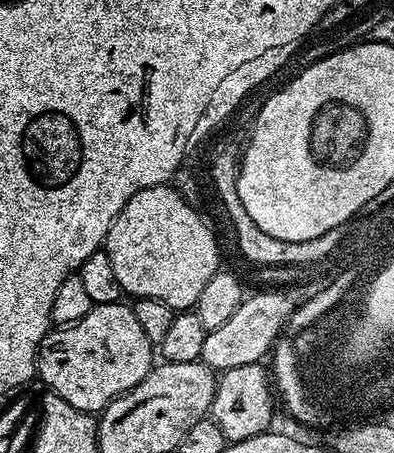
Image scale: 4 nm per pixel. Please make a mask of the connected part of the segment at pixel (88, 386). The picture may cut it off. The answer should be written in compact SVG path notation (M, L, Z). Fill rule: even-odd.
M124 301L112 302L111 304L103 304L102 306L93 306L85 316L77 323L71 323L69 326L50 329L49 333L41 342L40 348L37 350L37 373L38 379L42 378L46 382L48 389L54 394L58 394L63 400L67 400L67 404L71 404L71 408L79 408L83 412L96 415L98 412L108 406L112 398L118 398L120 394L126 394L131 388L135 388L135 384L139 384L139 380L143 380L143 376L147 376L149 371L155 365L155 343L147 340L147 336L143 332L143 327L139 325L139 320L135 320L135 312L132 305L126 304Z

